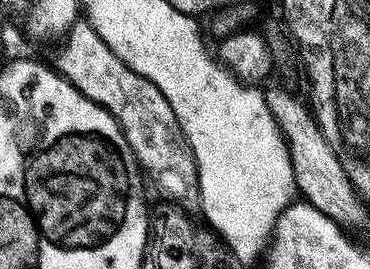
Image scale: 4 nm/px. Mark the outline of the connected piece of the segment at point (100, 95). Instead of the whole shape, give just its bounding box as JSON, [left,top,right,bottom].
[55,21,201,212]

